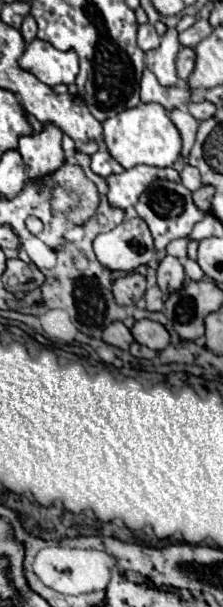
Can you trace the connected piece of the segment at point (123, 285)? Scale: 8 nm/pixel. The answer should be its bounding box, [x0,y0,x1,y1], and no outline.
[113,274,145,306]

